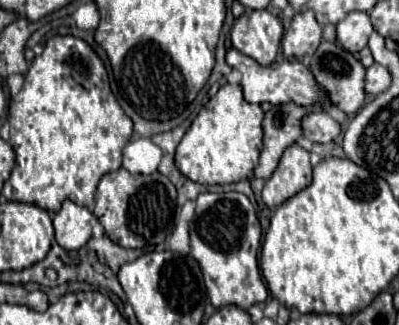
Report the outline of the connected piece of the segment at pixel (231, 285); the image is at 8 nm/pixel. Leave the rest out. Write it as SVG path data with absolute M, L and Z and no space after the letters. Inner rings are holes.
M237 191L229 193L201 193L197 197L195 217L191 221L191 257L199 261L203 271L209 301L215 309L225 305L239 305L249 309L267 299L257 251L261 245L261 225L251 201Z

